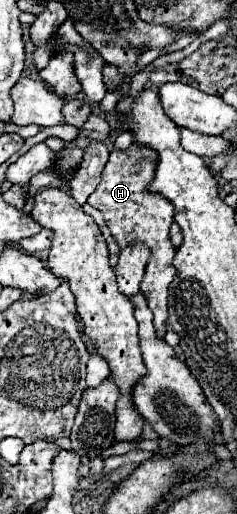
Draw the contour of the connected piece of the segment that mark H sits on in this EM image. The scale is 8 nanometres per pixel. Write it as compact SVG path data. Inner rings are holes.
M132 144L128 150L112 150L110 152L110 160L102 172L102 180L98 184L98 188L88 196L88 204L98 208L104 214L106 226L112 232L118 248L126 248L130 244L136 242L144 242L150 248L150 262L146 266L146 274L142 280L142 292L148 300L150 310L154 312L154 326L156 326L156 334L160 338L164 338L166 328L164 328L164 320L168 318L168 286L176 274L174 266L172 266L172 258L176 254L176 248L170 242L168 230L174 222L174 204L166 202L160 194L152 194L148 190L148 182L154 180L154 166L158 164L158 154L154 154L154 150L144 148L144 146L136 146ZM138 158L154 158L152 166L150 162L142 168L136 170L134 168L134 160Z

